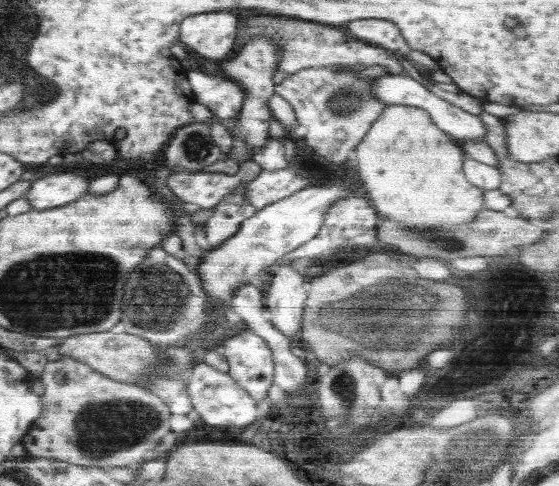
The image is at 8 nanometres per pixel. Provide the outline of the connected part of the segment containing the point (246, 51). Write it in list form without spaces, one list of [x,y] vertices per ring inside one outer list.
[[[267,34],[253,36],[235,58],[217,64],[217,73],[219,71],[223,72],[226,77],[237,81],[245,88],[246,99],[243,101],[243,107],[237,115],[237,120],[223,121],[203,104],[193,102],[191,108],[189,108],[189,113],[193,115],[194,122],[203,122],[209,125],[211,122],[219,120],[219,124],[225,126],[225,130],[231,134],[235,144],[240,145],[240,147],[247,146],[249,154],[253,155],[255,152],[263,150],[267,140],[269,140],[269,119],[272,118],[272,112],[268,107],[268,103],[275,96],[273,78],[276,72],[279,71],[277,70],[277,61],[279,61],[279,52],[277,52],[277,46],[273,44],[273,36],[267,36]]]

